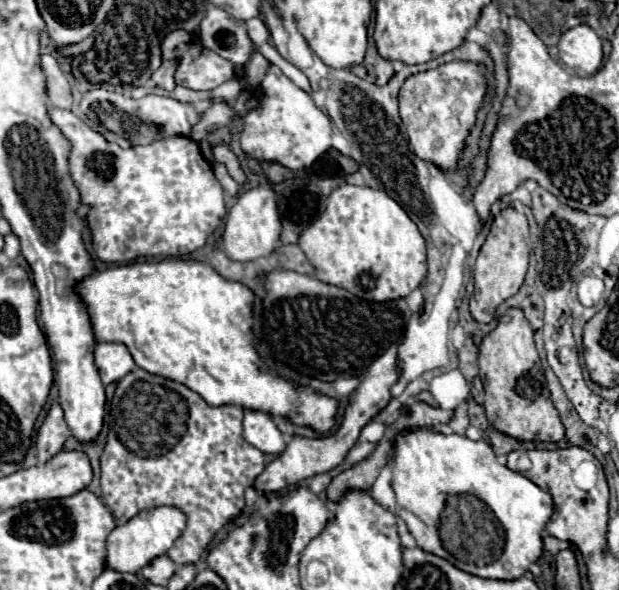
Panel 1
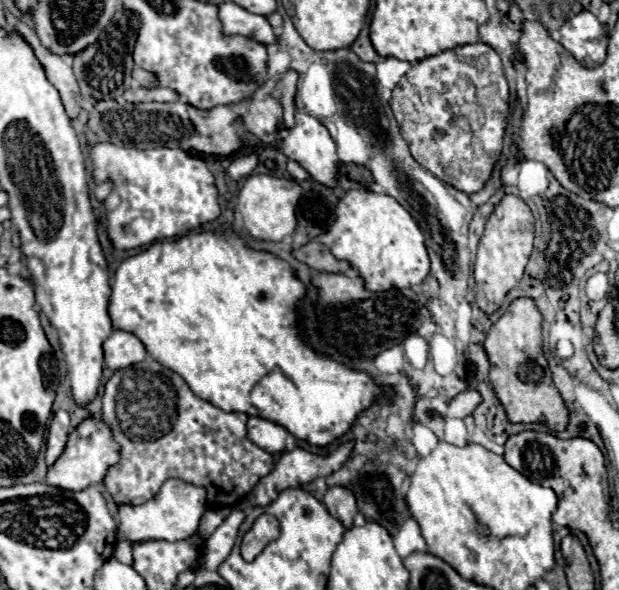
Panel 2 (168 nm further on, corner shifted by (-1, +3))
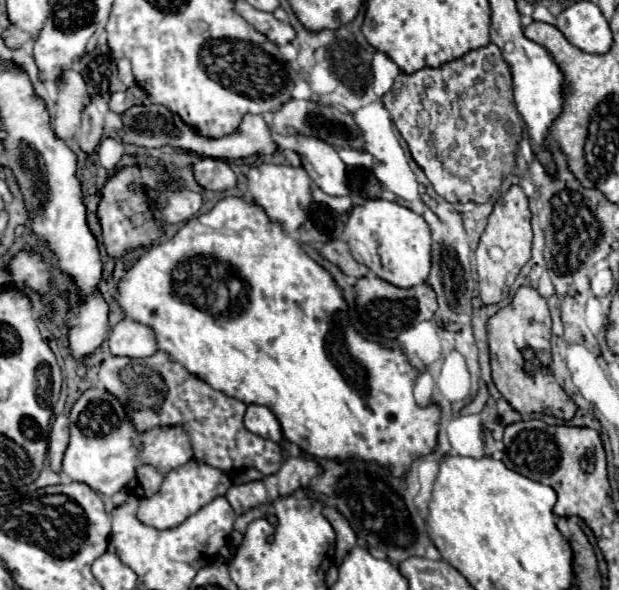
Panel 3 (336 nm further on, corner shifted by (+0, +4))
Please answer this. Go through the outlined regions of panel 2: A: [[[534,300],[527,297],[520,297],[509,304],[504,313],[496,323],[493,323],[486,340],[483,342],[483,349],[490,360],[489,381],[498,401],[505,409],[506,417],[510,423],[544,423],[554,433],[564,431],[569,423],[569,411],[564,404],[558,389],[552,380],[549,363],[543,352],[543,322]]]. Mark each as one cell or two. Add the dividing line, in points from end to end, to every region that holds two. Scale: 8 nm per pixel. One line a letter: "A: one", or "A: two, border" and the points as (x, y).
A: one

